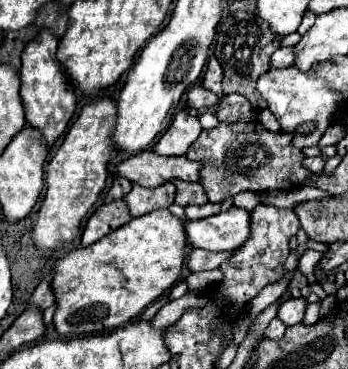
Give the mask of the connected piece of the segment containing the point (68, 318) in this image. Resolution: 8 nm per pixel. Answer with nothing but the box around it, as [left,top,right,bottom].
[50,210,186,338]

